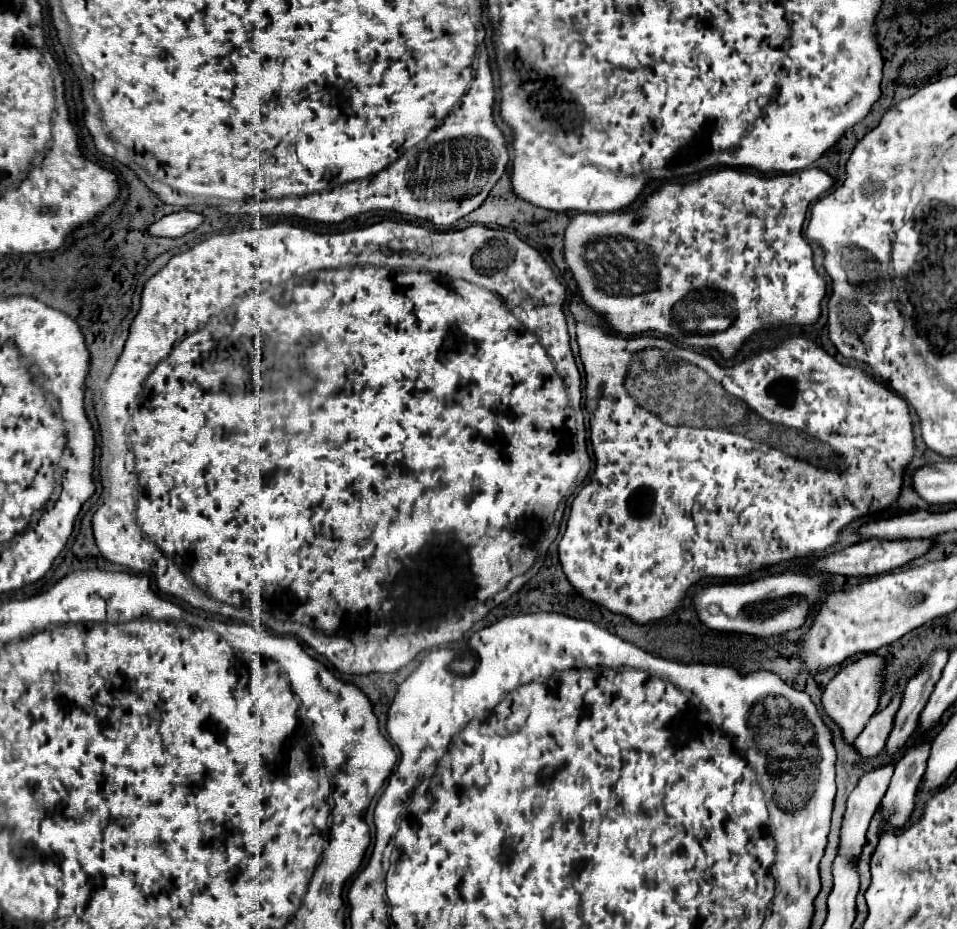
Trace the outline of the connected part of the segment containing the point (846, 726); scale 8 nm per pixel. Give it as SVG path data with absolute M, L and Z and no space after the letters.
M863 656L861 660L845 666L823 690L823 710L825 714L841 728L843 740L847 744L853 744L853 740L861 734L869 718L873 716L879 700L879 690L881 690L881 670L885 662L879 656Z

